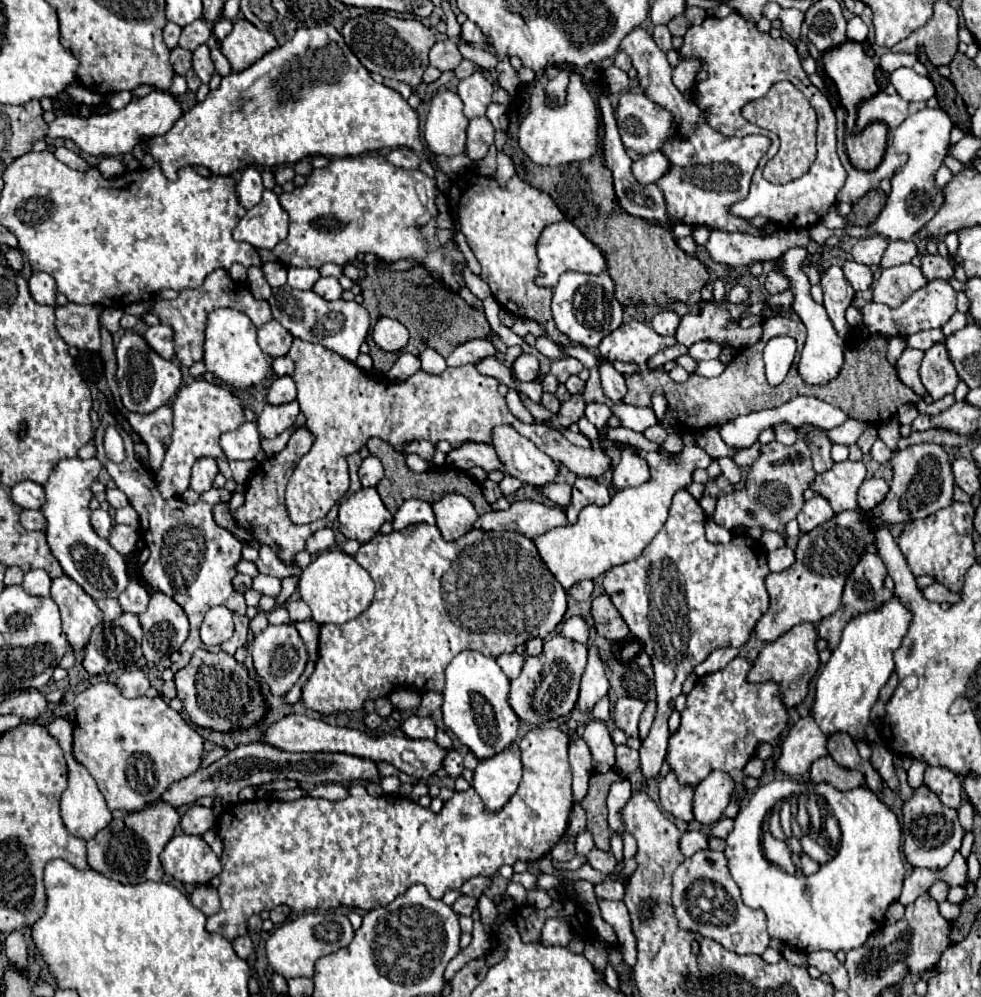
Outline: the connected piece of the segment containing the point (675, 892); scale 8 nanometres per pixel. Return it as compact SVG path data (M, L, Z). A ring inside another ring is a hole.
M704 849L678 865L672 877L672 907L682 929L714 939L736 955L762 955L768 947L766 915L742 903L740 889L732 881L728 861L722 853Z

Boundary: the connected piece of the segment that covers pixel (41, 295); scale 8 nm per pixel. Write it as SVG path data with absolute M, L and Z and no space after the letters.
M36 273L28 281L30 295L40 305L56 307L56 281L48 273Z

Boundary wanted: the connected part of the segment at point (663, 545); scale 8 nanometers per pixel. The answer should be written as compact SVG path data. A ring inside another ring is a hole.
M684 489L676 491L670 515L654 541L644 549L644 553L628 563L616 565L604 575L604 591L624 617L630 633L642 641L644 651L652 659L654 675L656 675L656 717L650 729L650 735L640 747L640 767L646 779L654 779L660 773L660 767L666 759L668 749L668 717L674 711L674 699L682 691L682 683L700 665L714 649L720 647L742 647L746 645L756 621L768 611L770 597L764 587L764 579L768 577L768 561L766 547L752 539L750 535L740 535L740 541L732 541L728 545L714 545L704 537L706 513L698 505L698 501Z

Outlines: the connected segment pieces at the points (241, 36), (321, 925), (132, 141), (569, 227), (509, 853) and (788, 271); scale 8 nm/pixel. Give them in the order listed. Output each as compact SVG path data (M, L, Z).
M246 19L236 21L230 35L220 41L220 51L228 57L234 73L248 69L274 47L278 47L274 35L270 31L256 29Z
M306 913L296 917L294 921L286 921L274 929L272 937L266 941L266 957L270 967L284 975L286 979L292 977L312 977L316 959L336 953L342 947L348 947L354 939L354 929L346 915L336 913Z
M154 91L138 101L128 103L120 111L110 111L104 115L92 115L88 119L76 115L60 115L50 123L48 137L52 139L70 139L88 155L124 155L130 153L142 139L150 139L156 135L164 135L182 115L176 97L164 91Z
M562 219L554 225L548 225L538 243L536 243L536 249L538 249L538 277L534 279L536 285L542 285L542 287L554 287L558 283L558 277L564 273L564 271L580 271L580 273L590 273L590 275L596 275L600 271L606 269L606 259L602 255L602 251L590 243L578 227L574 227L570 221Z
M542 725L528 731L518 741L518 751L524 775L514 797L498 813L488 813L474 789L454 793L454 797L444 803L442 811L434 815L430 809L424 809L402 795L372 797L362 783L350 785L348 797L342 801L302 797L288 803L270 797L224 805L218 815L218 835L224 843L218 887L222 905L216 915L208 917L206 929L234 941L236 937L246 935L248 917L262 909L270 911L276 905L288 905L292 913L334 909L339 905L370 911L386 907L412 883L424 885L432 899L442 899L444 893L460 889L470 877L490 877L502 865L540 859L564 837L568 815L574 805L568 735L554 725Z
M792 247L788 251L784 251L784 255L780 255L780 259L774 261L774 265L780 269L780 273L784 277L788 277L792 291L794 291L794 303L792 309L794 313L802 319L802 323L808 329L808 339L804 343L804 349L800 353L800 361L798 361L798 375L804 379L804 383L808 385L824 385L830 383L832 379L836 379L836 375L840 375L842 371L842 363L844 363L844 351L848 349L846 341L842 337L838 337L838 333L834 331L824 305L816 303L810 295L810 281L806 277L806 273L802 271L802 263L808 257L804 247Z

